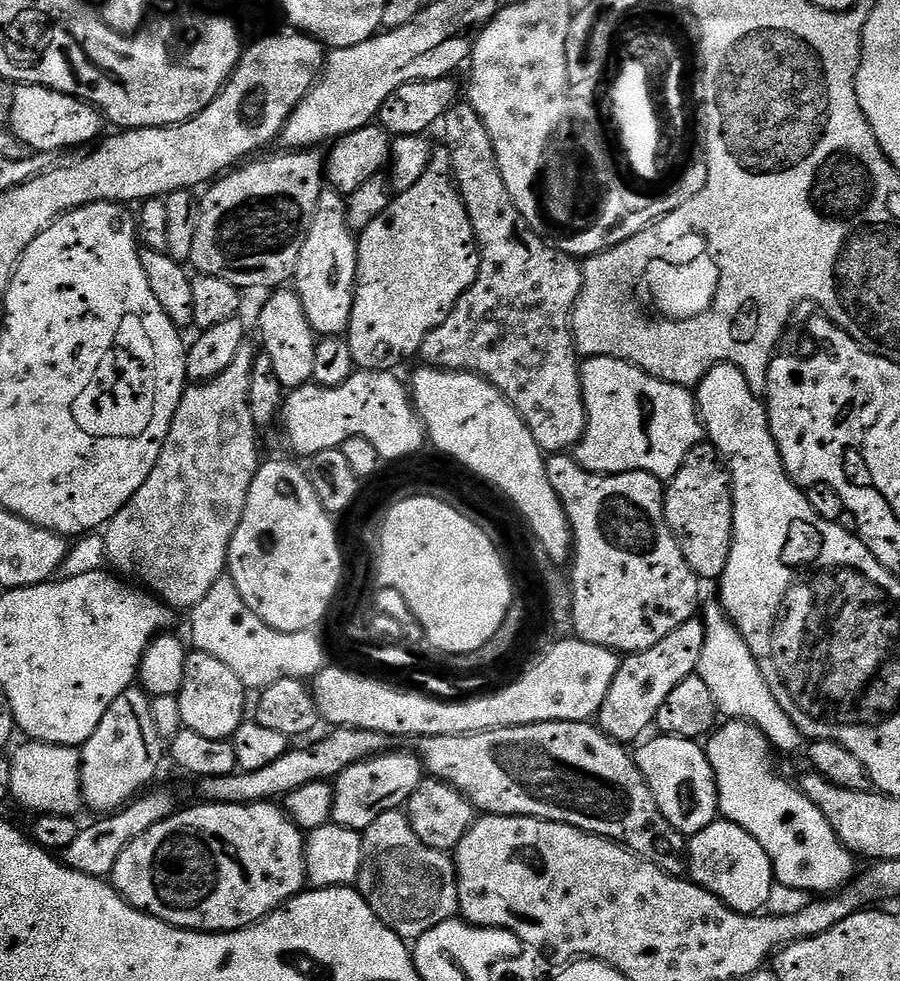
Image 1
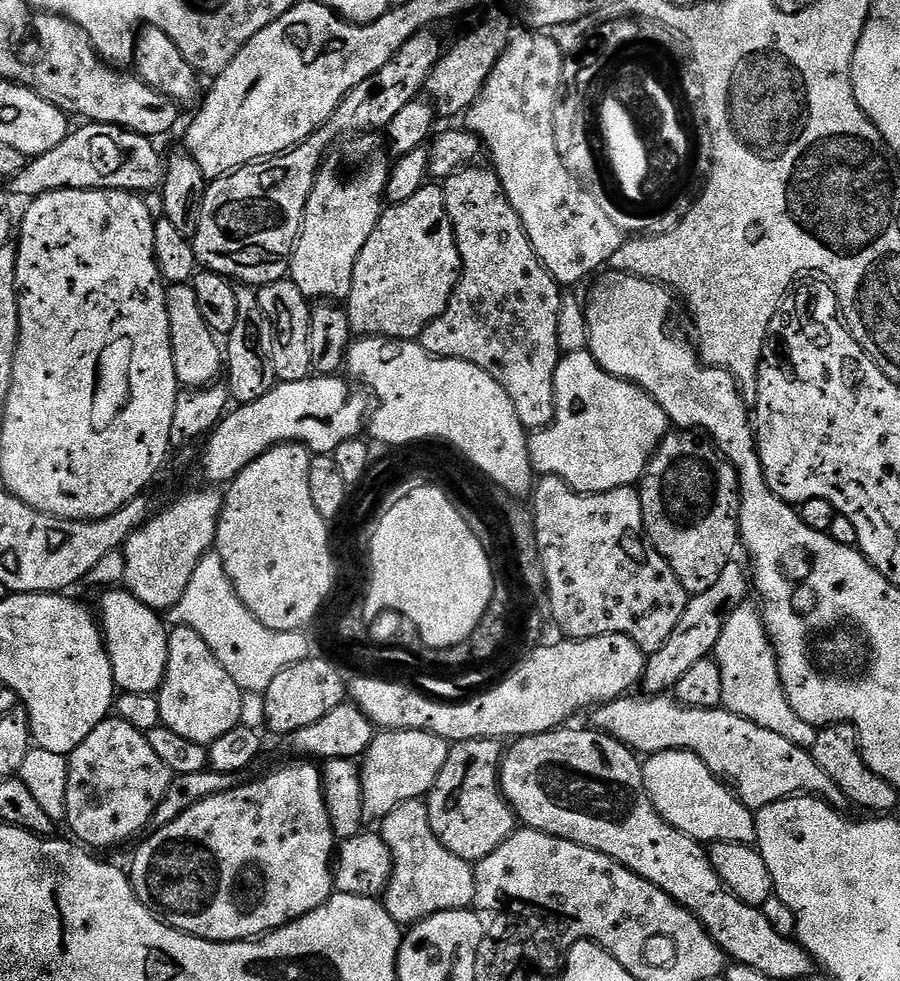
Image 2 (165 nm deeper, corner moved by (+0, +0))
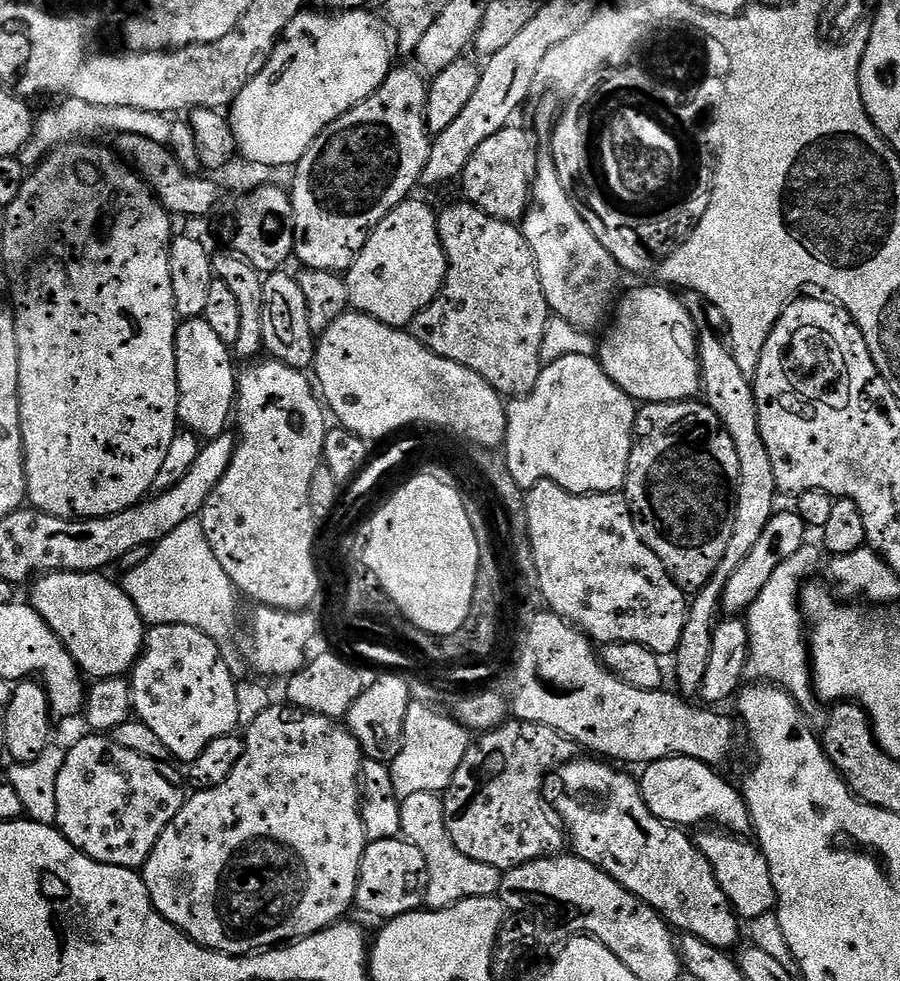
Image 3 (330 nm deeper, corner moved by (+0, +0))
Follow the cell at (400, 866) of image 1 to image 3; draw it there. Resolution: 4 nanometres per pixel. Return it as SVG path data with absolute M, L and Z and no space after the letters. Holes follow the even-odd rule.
M437 793L410 794L400 801L402 810L403 839L422 850L422 858L426 858L428 885L424 891L424 904L429 909L449 908L466 898L486 898L496 896L500 891L501 869L486 866L486 862L474 862L474 858L466 858L458 846L454 846L454 838L446 830L444 802Z

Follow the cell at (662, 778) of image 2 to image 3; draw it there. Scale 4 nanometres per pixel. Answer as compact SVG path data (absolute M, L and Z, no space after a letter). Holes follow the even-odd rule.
M685 756L656 760L643 769L639 777L640 792L650 812L659 820L677 827L690 826L708 820L726 824L729 833L746 836L751 833L752 819L743 793L724 780L711 765Z

